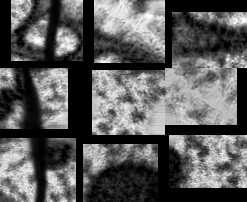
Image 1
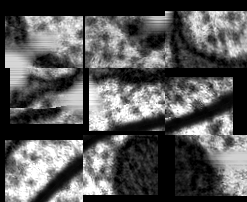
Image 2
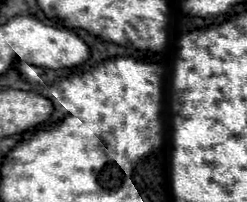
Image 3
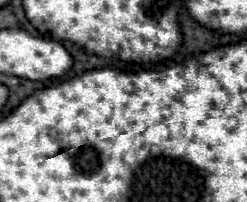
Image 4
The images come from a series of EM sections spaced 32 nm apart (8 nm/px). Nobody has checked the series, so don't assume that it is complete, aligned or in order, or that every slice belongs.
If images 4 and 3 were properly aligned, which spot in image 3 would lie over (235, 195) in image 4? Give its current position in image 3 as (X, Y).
(196, 183)

